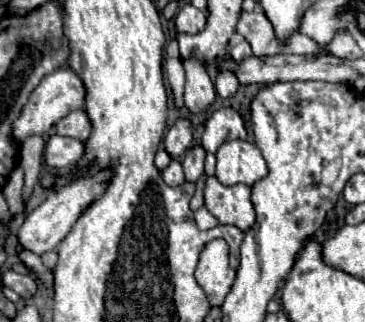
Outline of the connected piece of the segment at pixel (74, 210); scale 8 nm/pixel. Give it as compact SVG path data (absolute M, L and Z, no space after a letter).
M102 170L90 178L80 178L68 186L62 186L58 190L52 190L50 196L42 202L42 206L38 206L36 210L32 210L24 224L20 226L18 230L18 242L24 250L30 250L34 254L44 254L44 252L50 252L54 250L62 240L64 236L70 232L70 228L74 226L74 222L78 220L78 216L98 198L104 194L106 190L106 184L110 180L112 172L110 170Z

